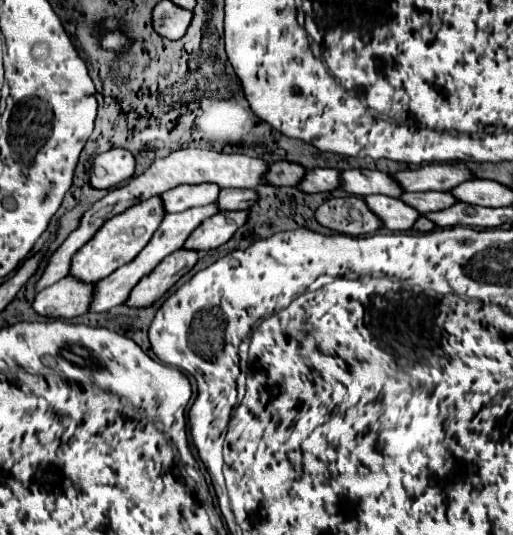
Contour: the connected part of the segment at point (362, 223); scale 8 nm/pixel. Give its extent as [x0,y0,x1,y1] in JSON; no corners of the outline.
[316,197,382,235]

